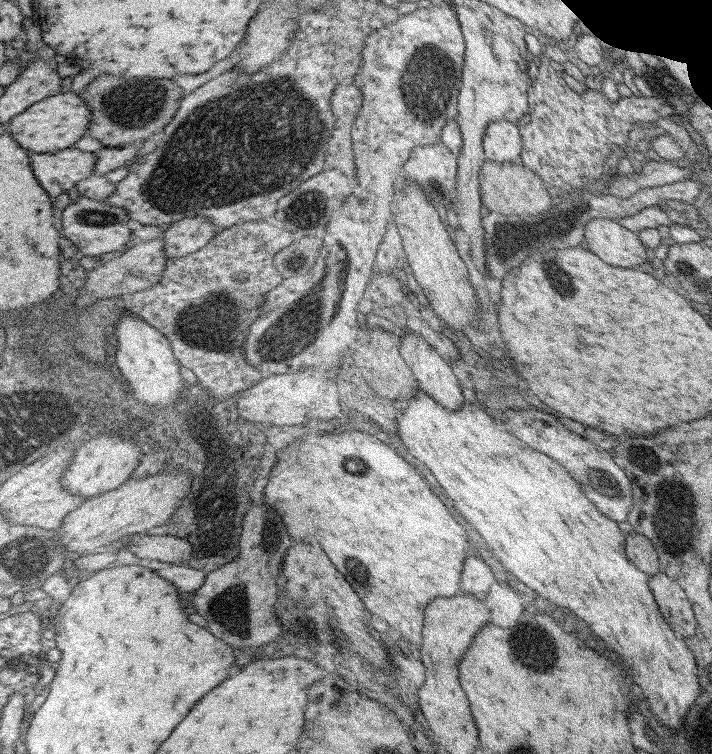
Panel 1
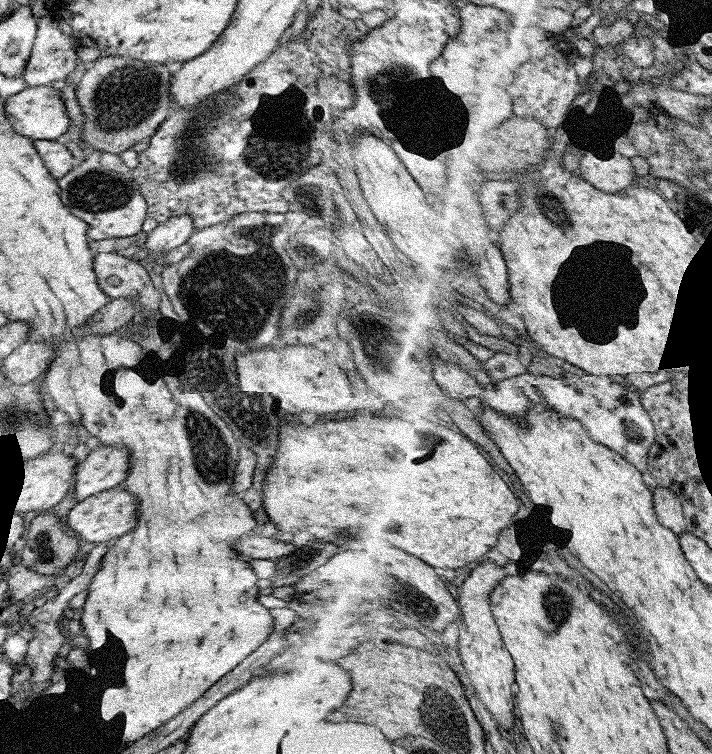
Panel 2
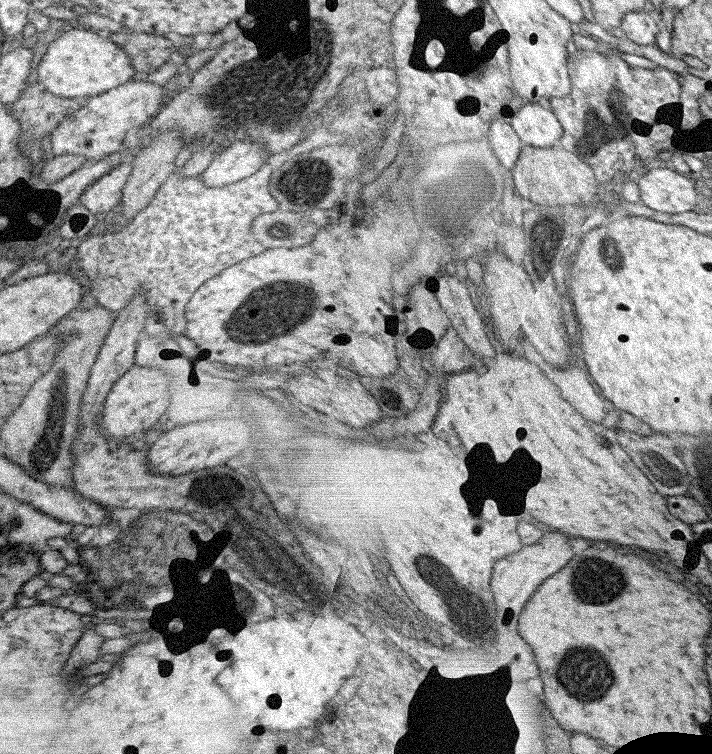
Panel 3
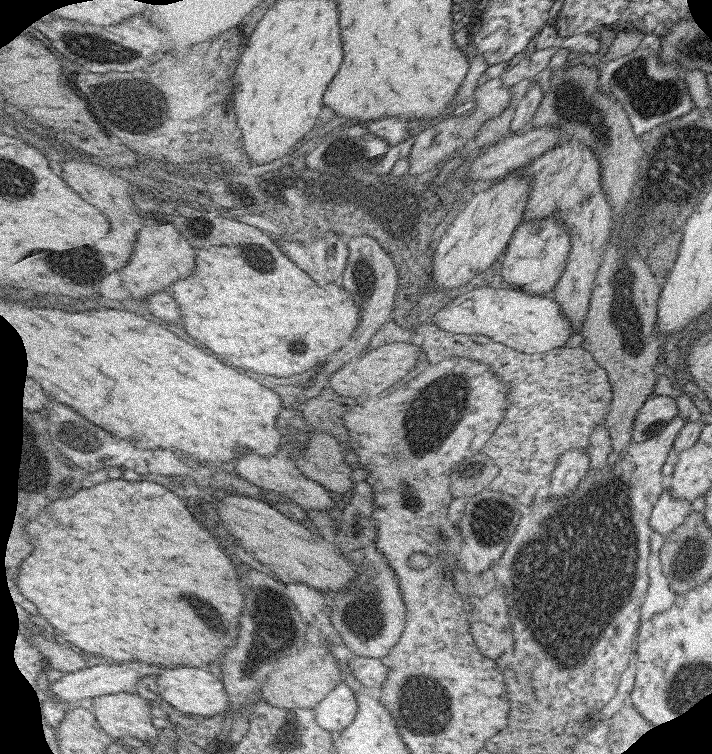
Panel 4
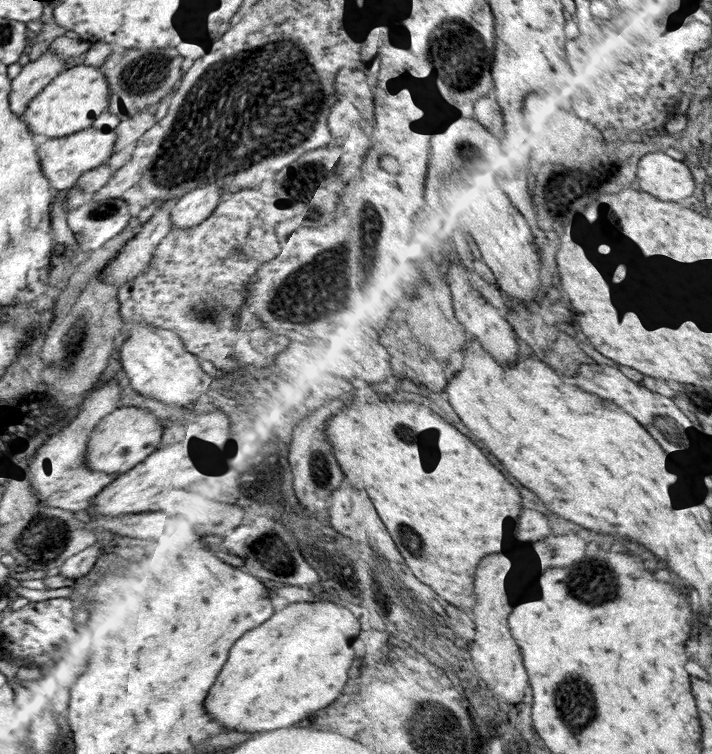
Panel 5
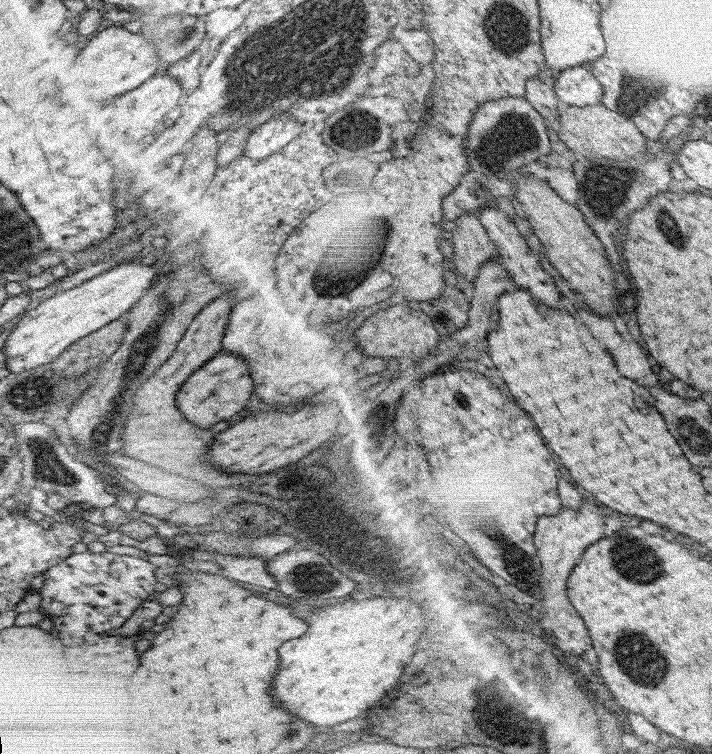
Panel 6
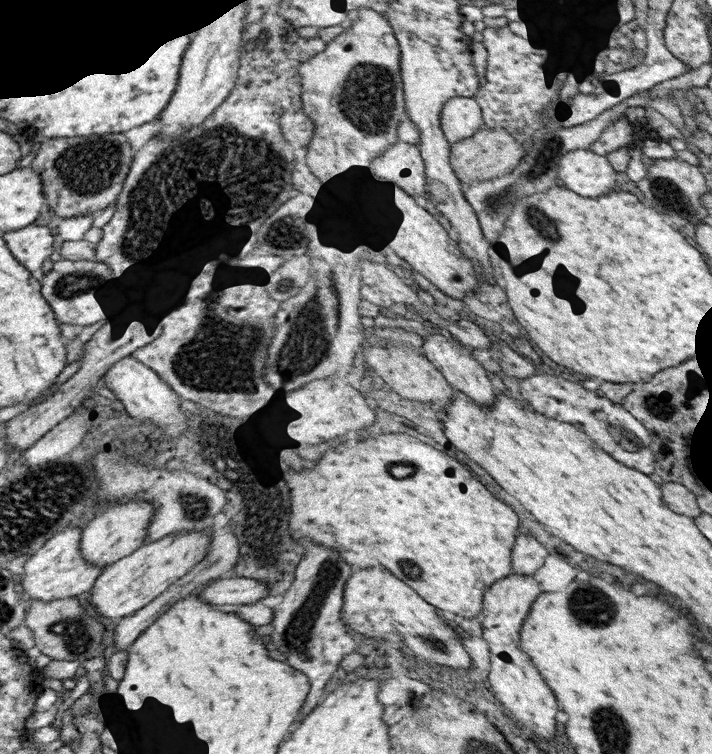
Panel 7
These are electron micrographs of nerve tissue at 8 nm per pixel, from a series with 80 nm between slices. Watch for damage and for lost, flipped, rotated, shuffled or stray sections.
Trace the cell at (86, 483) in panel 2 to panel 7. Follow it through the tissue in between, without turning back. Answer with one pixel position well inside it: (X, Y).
(119, 530)

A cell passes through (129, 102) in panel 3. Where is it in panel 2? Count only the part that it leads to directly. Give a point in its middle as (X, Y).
(58, 161)

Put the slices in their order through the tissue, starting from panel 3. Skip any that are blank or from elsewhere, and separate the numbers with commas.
3, 6, 4, 5, 1, 7, 2

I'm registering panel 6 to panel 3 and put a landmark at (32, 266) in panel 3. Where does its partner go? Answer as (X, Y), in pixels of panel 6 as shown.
(114, 256)

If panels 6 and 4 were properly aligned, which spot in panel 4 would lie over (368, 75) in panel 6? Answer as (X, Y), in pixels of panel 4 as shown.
(508, 586)

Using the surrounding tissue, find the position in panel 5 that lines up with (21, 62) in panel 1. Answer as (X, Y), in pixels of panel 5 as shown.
(38, 39)

